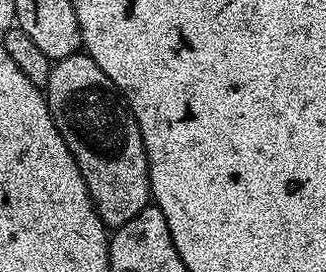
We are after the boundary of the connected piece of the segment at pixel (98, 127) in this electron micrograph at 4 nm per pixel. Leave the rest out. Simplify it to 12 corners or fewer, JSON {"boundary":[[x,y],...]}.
{"boundary":[[86,52],[45,97],[104,226],[147,207],[135,117]]}

